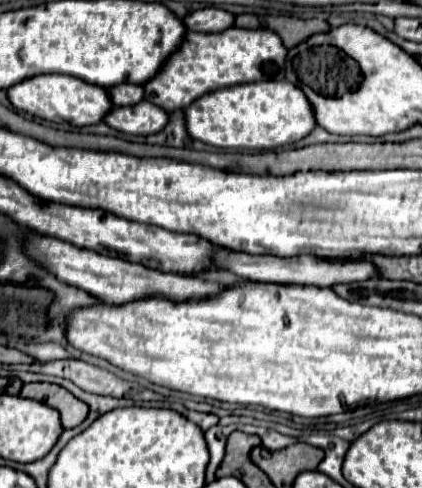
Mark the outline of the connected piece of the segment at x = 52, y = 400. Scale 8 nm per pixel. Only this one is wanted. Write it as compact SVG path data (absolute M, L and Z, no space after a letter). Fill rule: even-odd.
M23 384L19 396L45 402L47 406L55 408L61 416L63 430L79 426L85 420L85 414L89 412L81 400L77 400L71 392L67 392L57 384Z

